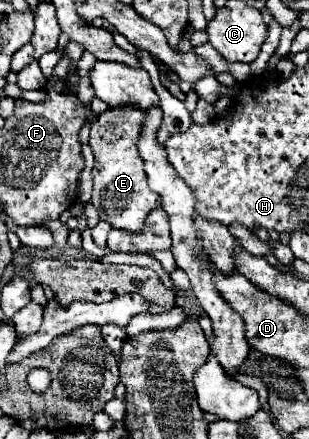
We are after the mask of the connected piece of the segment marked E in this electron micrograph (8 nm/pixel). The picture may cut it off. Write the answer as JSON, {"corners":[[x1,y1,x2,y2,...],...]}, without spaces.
{"corners":[[123,105,107,109,91,125,89,145,95,155,91,203,97,207,101,221,107,221,123,231,139,231,151,209,161,207,161,197,147,185,143,159,137,149,145,119,145,109,139,109,135,105]]}

